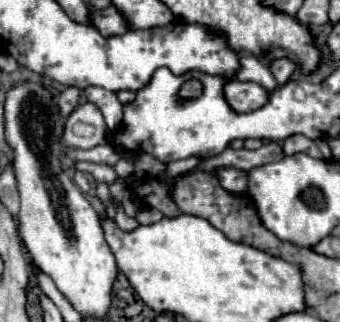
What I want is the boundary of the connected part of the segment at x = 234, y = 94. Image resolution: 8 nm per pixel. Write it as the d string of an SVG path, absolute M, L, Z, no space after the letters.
M230 79L224 85L224 97L226 97L228 105L232 107L232 111L248 113L248 111L254 111L266 103L268 91L264 91L256 83L242 83L238 79Z

